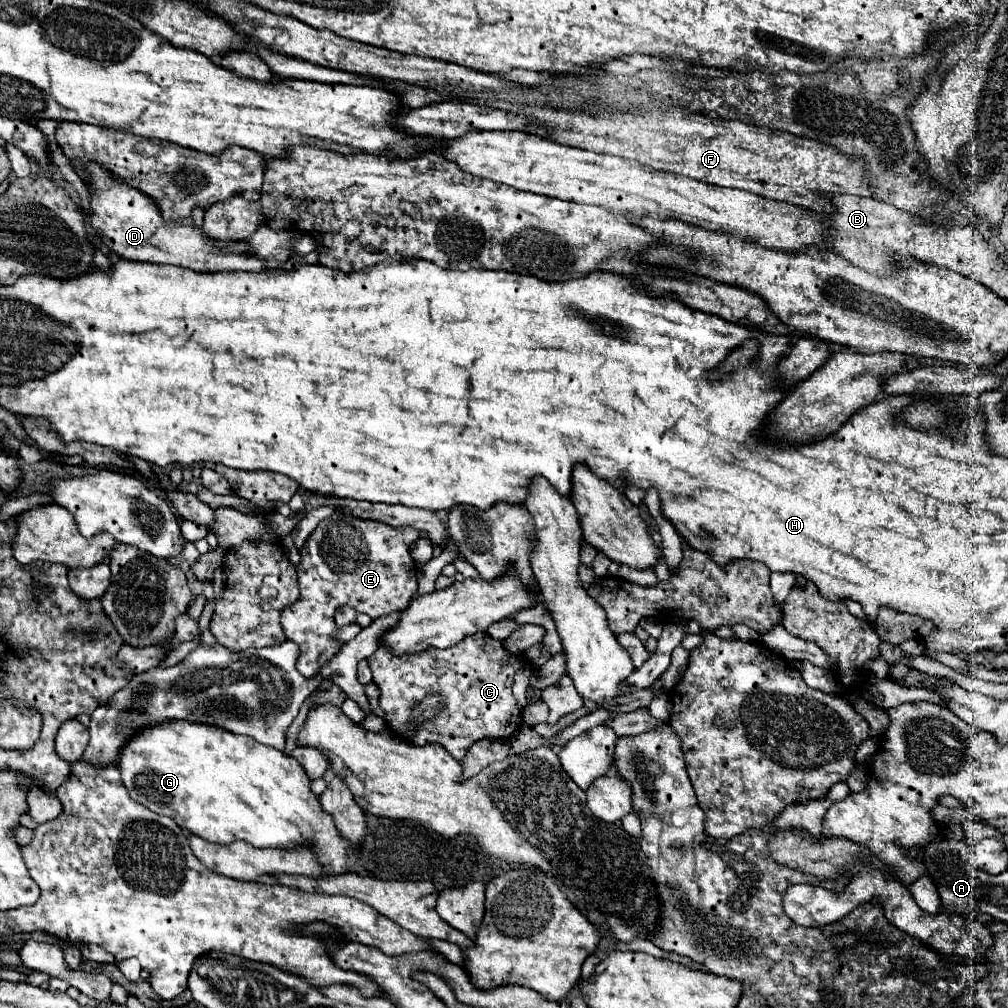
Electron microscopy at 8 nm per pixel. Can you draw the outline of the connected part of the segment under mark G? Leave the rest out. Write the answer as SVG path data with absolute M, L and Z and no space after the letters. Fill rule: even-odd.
M173 719L171 723L155 723L155 727L143 727L137 735L131 735L119 751L117 769L121 773L123 785L129 797L145 805L157 815L171 817L181 829L191 831L213 843L233 843L247 841L255 847L297 847L303 843L315 845L319 861L333 875L347 871L373 869L369 859L361 853L351 853L349 843L337 835L333 819L321 811L319 799L309 789L309 777L303 767L283 751L247 739L245 735L235 735L207 723L187 723Z

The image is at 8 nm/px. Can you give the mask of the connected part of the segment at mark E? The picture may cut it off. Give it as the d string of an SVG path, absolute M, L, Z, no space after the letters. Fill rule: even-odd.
M333 515L317 525L317 529L301 547L301 563L297 567L301 597L297 599L297 603L285 607L281 615L281 625L287 639L295 641L301 649L301 655L297 659L297 671L303 677L311 679L319 675L319 667L323 667L323 663L327 663L327 659L331 659L331 655L335 655L335 651L339 651L341 647L341 643L335 639L337 625L333 613L337 611L337 607L349 605L355 611L367 613L371 619L377 619L409 605L409 601L417 593L417 567L409 555L409 547L419 537L421 533L413 527L391 527L387 523L355 519L349 515Z

